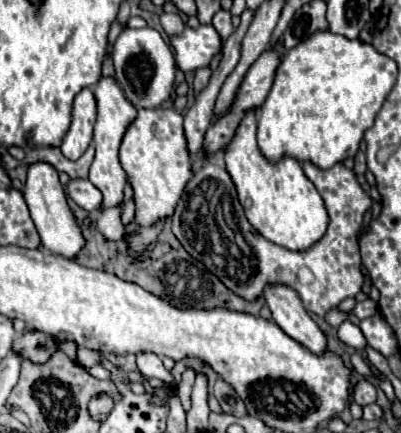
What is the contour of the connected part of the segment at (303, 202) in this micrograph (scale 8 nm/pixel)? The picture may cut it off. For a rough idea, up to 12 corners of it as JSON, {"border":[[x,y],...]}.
{"border":[[249,111],[225,147],[245,217],[291,251],[329,215],[299,161],[267,163]]}

